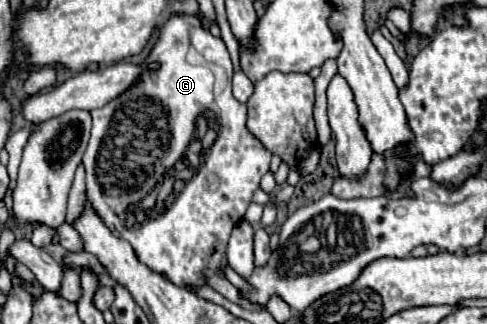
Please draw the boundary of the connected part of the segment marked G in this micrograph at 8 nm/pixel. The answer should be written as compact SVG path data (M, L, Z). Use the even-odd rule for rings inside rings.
M171 16L171 20L161 28L161 32L159 32L159 42L153 46L153 50L151 50L151 54L149 54L149 58L147 58L145 62L153 62L153 60L157 60L157 62L161 64L161 68L159 68L157 72L147 72L147 74L143 74L141 82L135 84L131 90L127 90L127 94L121 94L119 98L111 100L107 106L103 106L103 108L99 108L99 110L91 110L91 118L93 118L91 140L89 140L89 146L87 146L85 156L83 156L83 166L85 166L85 176L87 176L87 200L91 202L91 206L95 206L95 212L103 218L103 222L107 222L107 226L111 226L113 230L117 230L119 238L125 238L127 242L131 242L131 246L133 246L137 258L139 258L143 264L147 264L151 270L155 270L155 272L163 274L165 278L169 278L173 284L177 284L177 286L181 286L181 288L193 292L193 290L199 288L199 286L207 286L205 270L213 270L213 272L217 272L221 278L225 278L223 270L225 270L225 266L227 266L227 254L225 254L225 252L227 252L229 234L231 234L231 230L235 228L235 224L243 220L245 210L247 210L247 206L249 206L249 202L251 202L251 198L253 198L253 192L259 188L261 178L269 172L271 152L261 144L261 140L259 140L253 132L249 132L249 128L247 128L247 106L241 104L241 102L237 102L237 100L233 98L233 94L231 94L233 66L231 66L231 58L229 58L229 52L227 52L223 40L221 40L221 38L215 38L215 36L211 36L207 30L203 30L203 28L199 26L199 18L197 18L197 16ZM205 110L219 112L219 132L217 132L215 144L213 144L213 146L209 148L209 152L207 152L207 164L203 164L203 166L199 168L199 172L197 172L189 182L185 182L183 190L181 190L175 198L171 198L171 202L159 200L159 202L153 202L153 204L151 204L151 192L155 194L155 192L159 190L159 186L161 186L163 180L165 180L165 174L175 166L177 160L181 160L185 148L189 146L189 142L191 142L193 136L195 136L195 128L197 128L197 122L195 122L195 120L197 120L197 116L199 116L201 112L205 112Z

